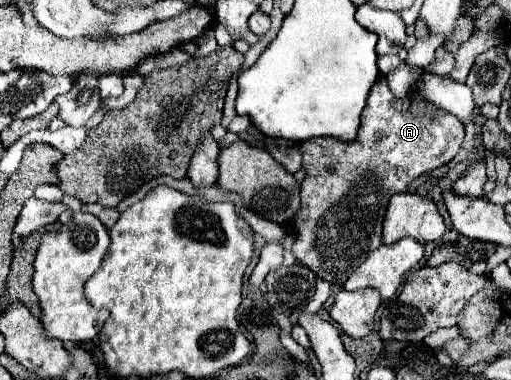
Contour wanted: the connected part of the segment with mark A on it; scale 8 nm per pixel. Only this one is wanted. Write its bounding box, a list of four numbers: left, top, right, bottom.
[293,77,465,285]

